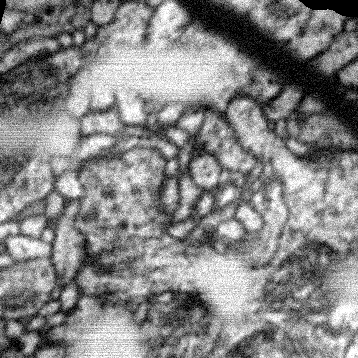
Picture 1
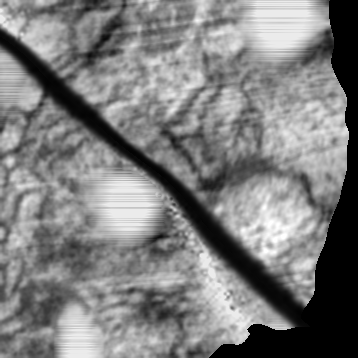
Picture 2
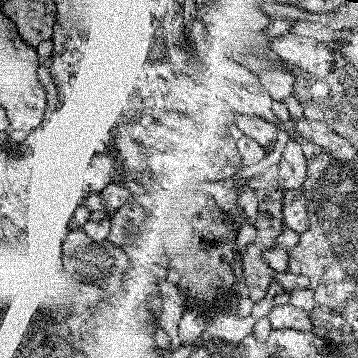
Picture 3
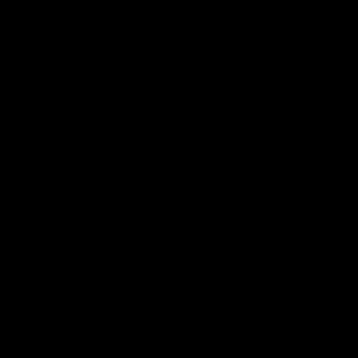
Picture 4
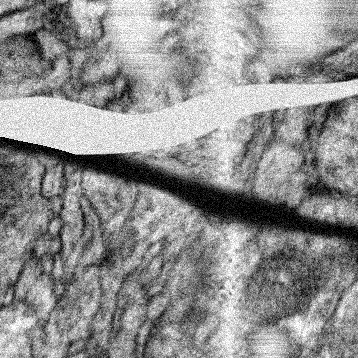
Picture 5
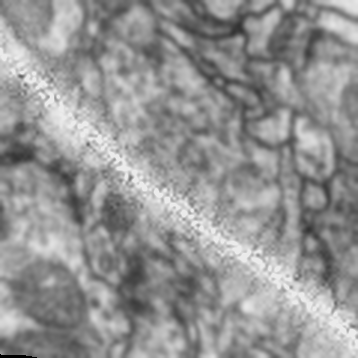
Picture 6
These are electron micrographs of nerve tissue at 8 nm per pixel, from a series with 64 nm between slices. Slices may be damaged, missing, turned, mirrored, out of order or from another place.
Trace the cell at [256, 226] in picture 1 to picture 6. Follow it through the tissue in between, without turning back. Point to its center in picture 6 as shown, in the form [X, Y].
[87, 222]

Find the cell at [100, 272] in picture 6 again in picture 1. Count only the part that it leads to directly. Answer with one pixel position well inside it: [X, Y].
[255, 250]

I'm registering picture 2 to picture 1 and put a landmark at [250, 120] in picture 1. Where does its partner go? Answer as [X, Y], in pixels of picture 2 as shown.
[149, 139]

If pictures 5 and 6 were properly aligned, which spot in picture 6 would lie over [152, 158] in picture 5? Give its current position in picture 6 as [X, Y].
[195, 100]

